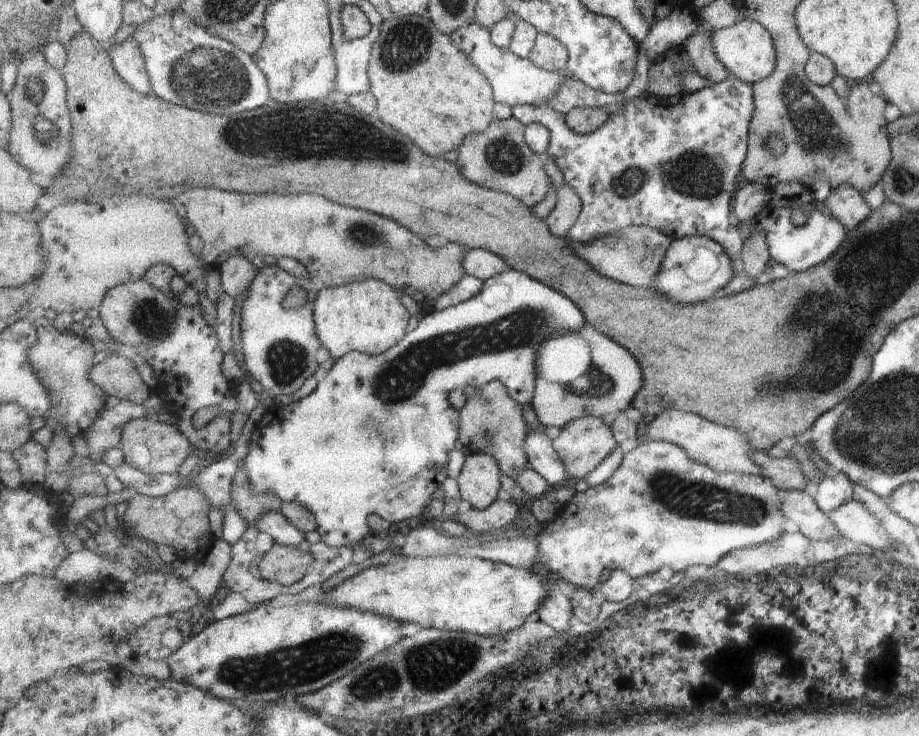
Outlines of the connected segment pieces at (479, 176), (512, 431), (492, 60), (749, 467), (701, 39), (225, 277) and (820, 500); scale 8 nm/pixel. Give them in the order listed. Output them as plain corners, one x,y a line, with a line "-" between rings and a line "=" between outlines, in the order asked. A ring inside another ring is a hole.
515,117
495,119
486,132
471,134
465,140
455,164
463,162
463,174
471,182
519,198
533,209
545,201
547,192
553,189
553,180
545,172
544,156
529,147
526,131
527,127
=
501,380
483,383
478,387
469,385
464,391
466,405
460,410
460,442
465,451
492,455
504,475
517,481
527,468
531,468
526,452
528,424
523,418
521,404
509,395
508,388
=
475,22
450,36
491,82
497,103
513,108
518,105
543,107
558,96
565,85
568,73
551,73
536,66
530,59
520,58
509,47
499,47
491,40
490,32
=
668,409
646,427
647,434
644,440
674,443
687,451
697,463
711,467
713,471
761,475
760,470
750,458
750,453
757,450
752,450
745,436
733,428
721,427
700,418
696,413
678,411
677,409
=
698,24
697,33
686,41
684,49
696,66
697,75
711,83
719,83
726,80
730,73
714,56
710,42
710,34
713,31
715,30
709,29
705,24
=
235,256
220,267
220,272
224,292
235,299
252,286
259,270
251,260
243,256
=
839,473
834,478
821,478
813,500
817,509
827,515
835,508
851,501
852,495
852,483
842,473

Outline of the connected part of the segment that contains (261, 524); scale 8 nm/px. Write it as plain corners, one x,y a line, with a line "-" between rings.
272,511
262,515
255,526
261,533
267,533
277,542
286,546
299,547
305,536
280,512

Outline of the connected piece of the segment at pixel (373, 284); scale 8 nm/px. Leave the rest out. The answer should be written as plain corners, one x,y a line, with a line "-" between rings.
376,277
324,287
315,298
314,322
318,338
336,361
354,351
367,355
384,354
406,338
415,320
401,304
398,292

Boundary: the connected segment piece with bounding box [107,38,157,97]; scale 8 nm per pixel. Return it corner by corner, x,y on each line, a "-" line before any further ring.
133,38
107,48
107,52
125,83
145,97
157,95
154,92
143,54

